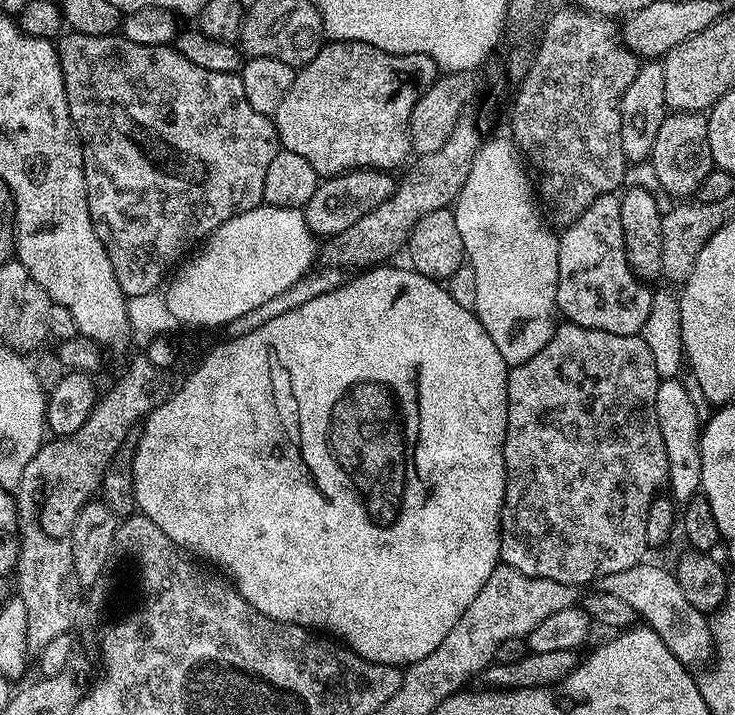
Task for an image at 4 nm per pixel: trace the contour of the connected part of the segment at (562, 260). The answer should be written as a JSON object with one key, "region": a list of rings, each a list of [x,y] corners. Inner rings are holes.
{"region":[[[602,194],[602,198],[594,198],[594,202],[586,206],[584,213],[559,233],[558,239],[560,245],[558,246],[556,307],[559,315],[567,323],[577,324],[590,330],[602,330],[606,334],[634,336],[643,333],[646,317],[650,314],[653,289],[633,272],[628,261],[622,230],[620,196]]]}

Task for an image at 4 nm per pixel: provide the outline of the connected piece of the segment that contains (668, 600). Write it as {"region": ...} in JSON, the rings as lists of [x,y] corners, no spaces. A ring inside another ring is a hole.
{"region":[[[641,562],[630,566],[630,570],[618,570],[618,574],[600,577],[598,581],[599,591],[609,592],[616,595],[617,598],[622,598],[622,602],[626,602],[626,606],[635,610],[637,617],[647,627],[652,628],[654,634],[658,634],[658,638],[662,638],[662,642],[666,642],[670,654],[674,654],[674,658],[678,658],[678,662],[682,662],[682,666],[686,666],[689,670],[704,667],[707,669],[713,663],[716,655],[716,643],[712,637],[709,617],[703,612],[694,610],[694,606],[690,606],[686,594],[682,594],[682,586],[678,586],[675,575],[669,569],[667,572],[666,569],[659,568],[656,564],[648,563]]]}

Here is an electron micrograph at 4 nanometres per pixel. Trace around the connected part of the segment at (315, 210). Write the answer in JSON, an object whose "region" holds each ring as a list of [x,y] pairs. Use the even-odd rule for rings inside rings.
{"region":[[[356,168],[353,172],[343,172],[341,176],[321,179],[310,197],[310,202],[306,202],[302,209],[313,235],[318,238],[331,238],[342,234],[342,230],[354,226],[358,218],[363,218],[370,214],[370,210],[382,206],[398,187],[397,181],[392,181],[392,176],[393,173],[388,170]]]}

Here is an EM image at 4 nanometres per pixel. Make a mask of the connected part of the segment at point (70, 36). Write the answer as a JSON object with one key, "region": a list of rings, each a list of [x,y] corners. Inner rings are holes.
{"region":[[[69,31],[60,37],[58,51],[62,82],[66,90],[66,102],[70,106],[70,118],[73,126],[80,133],[84,149],[84,177],[88,187],[88,209],[94,230],[110,258],[110,266],[114,266],[114,278],[118,278],[118,286],[122,286],[125,297],[131,298],[138,294],[155,292],[165,283],[169,273],[197,245],[207,241],[212,231],[222,226],[222,222],[264,204],[266,170],[270,167],[270,162],[274,162],[274,158],[282,150],[273,117],[258,114],[258,110],[254,110],[254,106],[246,102],[246,90],[237,73],[202,70],[202,66],[194,66],[194,62],[182,58],[182,54],[178,54],[175,47],[169,45],[144,46],[128,41],[121,34],[91,36]]]}

